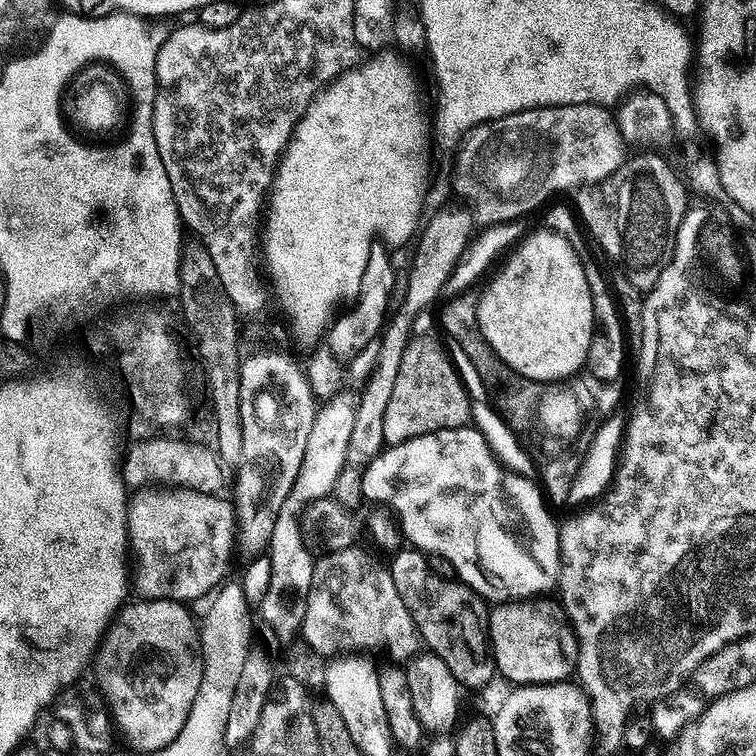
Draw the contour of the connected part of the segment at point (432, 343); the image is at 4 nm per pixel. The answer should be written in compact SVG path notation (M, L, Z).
M413 335L402 355L394 390L387 403L382 423L385 445L401 444L443 428L463 428L469 423L471 414L469 389L456 373L445 345L428 336Z

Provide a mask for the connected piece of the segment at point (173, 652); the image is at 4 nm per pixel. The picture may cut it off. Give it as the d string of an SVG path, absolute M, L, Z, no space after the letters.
M140 598L137 601L137 604L125 603L117 613L96 649L94 669L114 724L138 751L151 754L158 748L165 748L177 737L178 730L182 730L190 706L194 704L194 694L198 694L198 682L202 682L204 663L200 653L200 634L194 630L194 620L192 624L191 614L184 609L187 607L178 606L174 600Z

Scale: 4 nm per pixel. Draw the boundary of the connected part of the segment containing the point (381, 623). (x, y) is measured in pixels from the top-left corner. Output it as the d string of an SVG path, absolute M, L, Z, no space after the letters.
M353 546L346 550L326 552L315 561L302 627L302 637L304 636L305 642L308 643L305 645L325 658L340 658L345 654L365 654L364 652L376 652L379 648L385 648L394 659L407 661L417 655L422 644L410 618L410 610L406 610L406 602L402 602L398 589L394 586L391 567L360 547Z

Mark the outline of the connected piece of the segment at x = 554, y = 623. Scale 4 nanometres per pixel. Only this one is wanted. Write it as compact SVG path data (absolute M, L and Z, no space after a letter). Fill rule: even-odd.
M550 598L514 600L507 604L495 605L487 613L486 627L490 655L497 673L509 680L509 685L559 684L573 675L576 666L576 637L562 611L561 605Z

